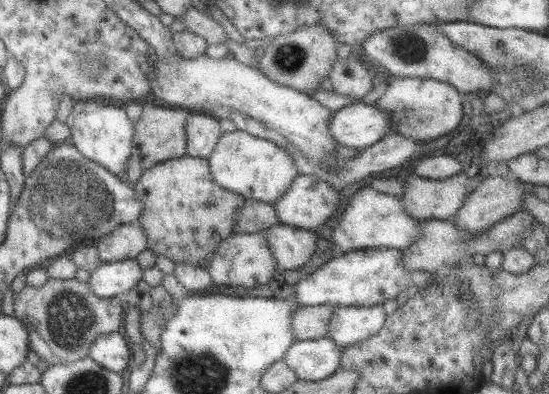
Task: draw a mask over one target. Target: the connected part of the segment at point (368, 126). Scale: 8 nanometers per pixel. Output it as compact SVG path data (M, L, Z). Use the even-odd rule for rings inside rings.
M351 102L331 113L327 129L339 145L358 151L377 143L389 131L389 115L364 102Z

